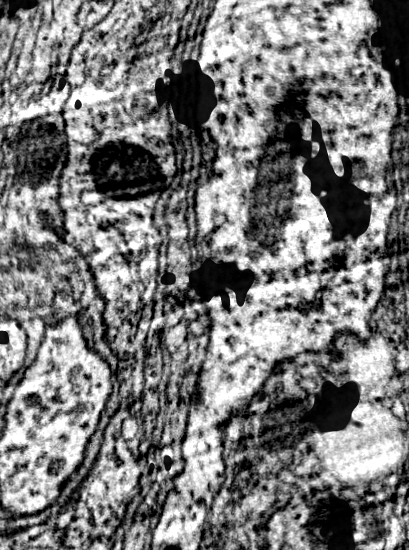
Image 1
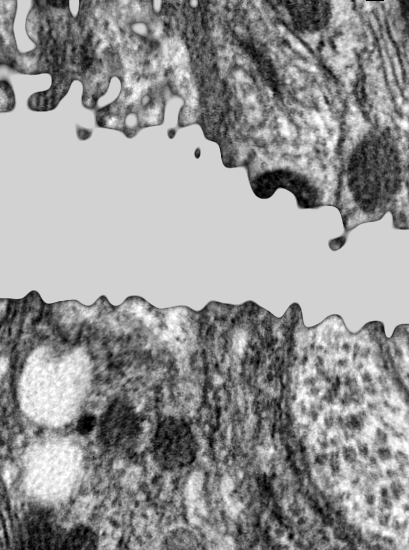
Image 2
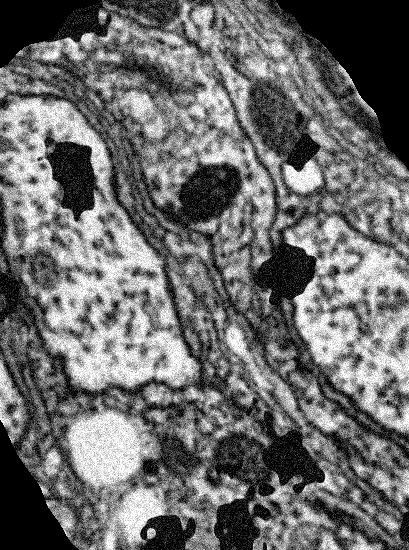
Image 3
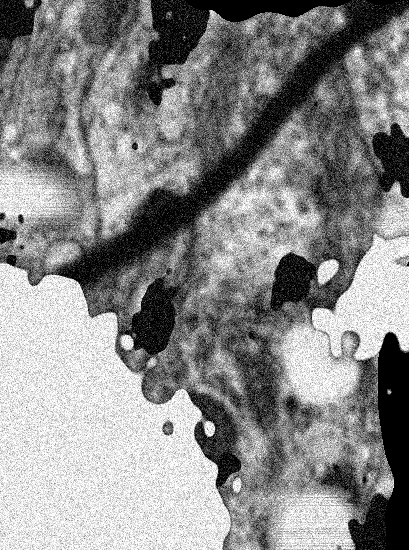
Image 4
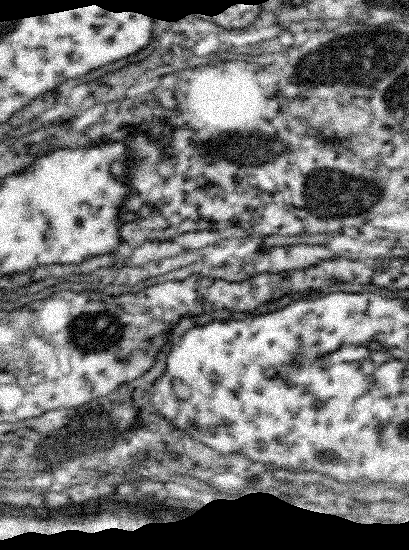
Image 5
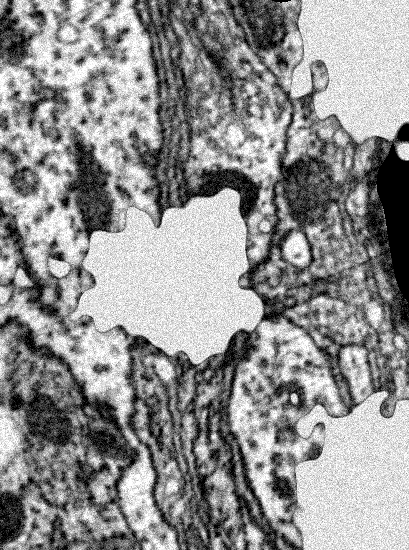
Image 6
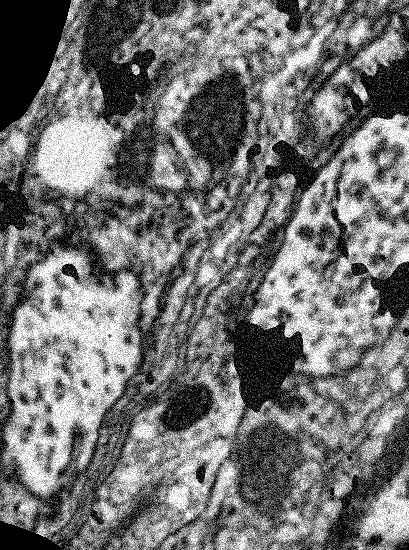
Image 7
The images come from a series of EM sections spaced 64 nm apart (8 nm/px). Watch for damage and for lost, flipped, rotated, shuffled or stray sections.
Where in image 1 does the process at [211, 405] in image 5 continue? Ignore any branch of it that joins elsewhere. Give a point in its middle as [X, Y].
[57, 410]

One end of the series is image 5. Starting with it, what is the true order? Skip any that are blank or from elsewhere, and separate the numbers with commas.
5, 7, 4, 3, 2, 6, 1

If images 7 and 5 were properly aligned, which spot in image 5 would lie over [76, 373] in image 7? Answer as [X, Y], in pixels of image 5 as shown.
[62, 218]

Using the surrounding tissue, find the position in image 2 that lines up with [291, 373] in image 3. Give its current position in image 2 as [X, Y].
[261, 405]

